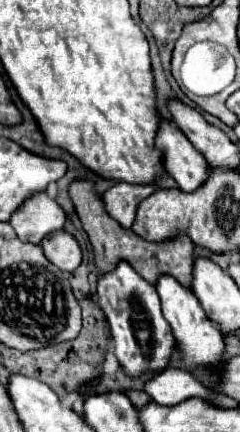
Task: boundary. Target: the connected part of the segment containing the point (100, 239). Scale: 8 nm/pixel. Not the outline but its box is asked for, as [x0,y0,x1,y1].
[69,180,193,288]

